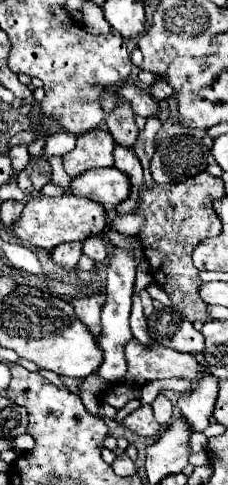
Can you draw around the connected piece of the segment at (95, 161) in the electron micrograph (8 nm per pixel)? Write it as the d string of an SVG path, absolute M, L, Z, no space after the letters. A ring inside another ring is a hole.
M94 129L78 137L76 147L64 155L64 171L74 179L94 167L112 167L114 139L108 131Z

